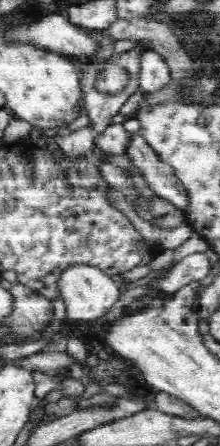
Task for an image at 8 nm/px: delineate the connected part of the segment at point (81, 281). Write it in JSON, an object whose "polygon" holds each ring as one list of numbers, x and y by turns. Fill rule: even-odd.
{"polygon":[[76,266,60,282,67,317,74,322,98,321,120,301,119,284,94,267]]}

